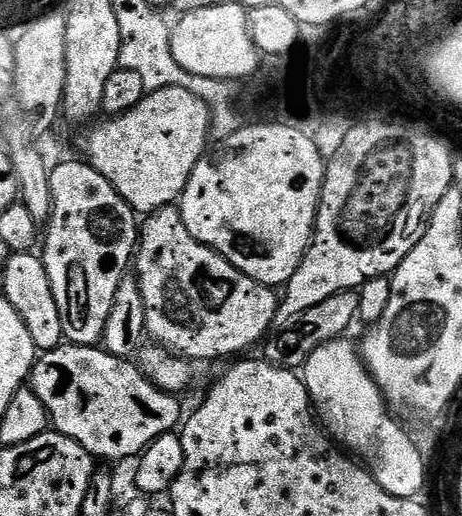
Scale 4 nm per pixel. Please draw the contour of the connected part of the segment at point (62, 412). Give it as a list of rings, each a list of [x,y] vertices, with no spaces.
[[[62,343],[56,349],[43,352],[34,363],[32,388],[36,396],[44,403],[46,414],[50,416],[50,425],[65,437],[70,437],[76,443],[80,443],[80,447],[84,447],[89,451],[90,456],[95,459],[101,459],[101,457],[103,457],[106,461],[122,461],[125,457],[131,457],[131,459],[137,458],[157,437],[164,435],[165,433],[175,432],[184,421],[182,405],[178,402],[179,398],[175,396],[175,394],[166,393],[159,385],[153,385],[150,378],[142,372],[141,368],[139,368],[133,360],[125,357],[113,357],[111,353],[106,352],[105,348],[95,347],[93,345],[72,345],[69,343]]]

